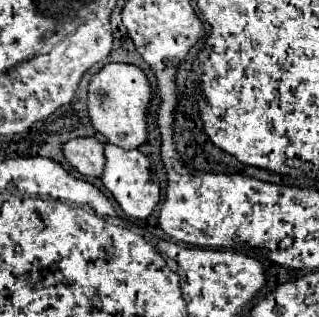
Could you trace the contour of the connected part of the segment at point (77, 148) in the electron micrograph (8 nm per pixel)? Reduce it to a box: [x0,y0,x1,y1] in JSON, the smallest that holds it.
[63,138,105,176]

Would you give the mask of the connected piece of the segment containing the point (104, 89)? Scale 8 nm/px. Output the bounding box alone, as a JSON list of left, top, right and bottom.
[87,64,153,150]

